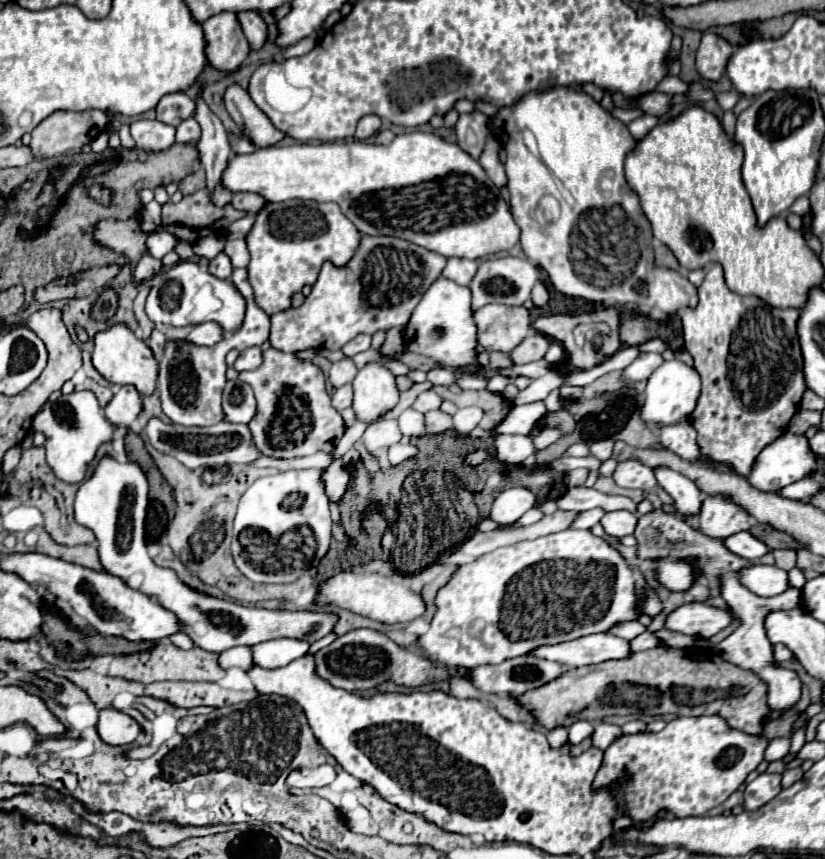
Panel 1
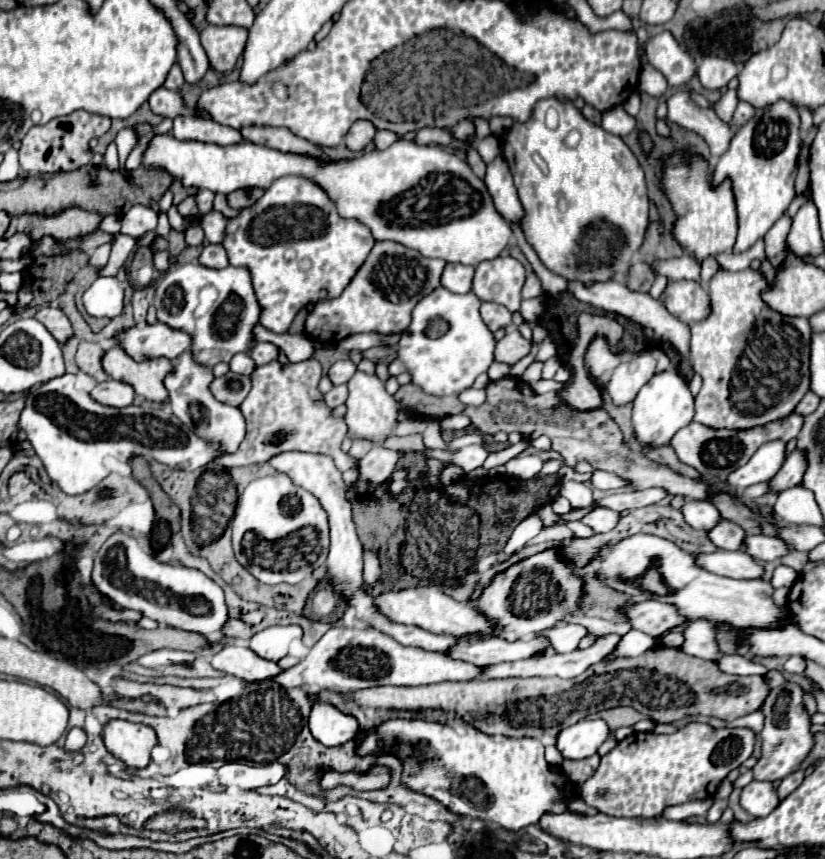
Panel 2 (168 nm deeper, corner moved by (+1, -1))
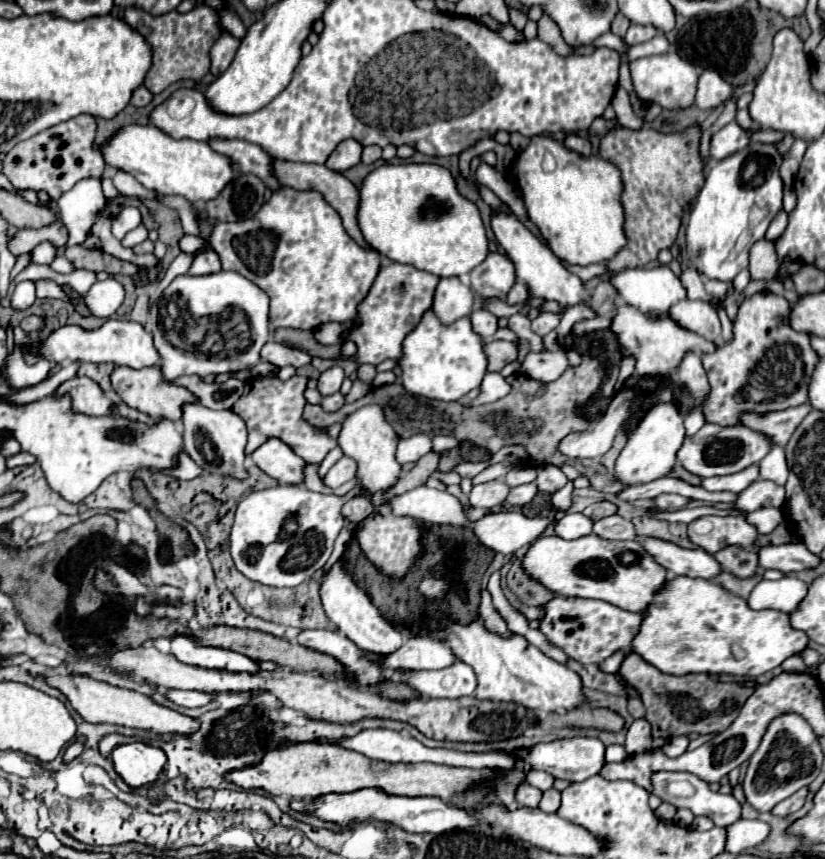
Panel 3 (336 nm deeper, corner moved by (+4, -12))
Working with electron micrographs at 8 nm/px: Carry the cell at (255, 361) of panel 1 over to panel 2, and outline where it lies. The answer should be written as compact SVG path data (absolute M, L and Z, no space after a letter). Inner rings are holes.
M258 342L258 344L252 348L250 356L254 358L256 366L262 366L262 364L268 364L268 362L276 360L276 358L278 358L278 352L280 352L278 346L274 346L274 344L270 344L270 342Z

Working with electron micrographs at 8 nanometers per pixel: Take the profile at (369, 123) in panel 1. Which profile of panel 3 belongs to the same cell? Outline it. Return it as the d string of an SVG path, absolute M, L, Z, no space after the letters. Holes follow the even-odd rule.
M345 139L343 143L339 143L339 147L331 153L331 159L327 159L327 167L333 171L347 171L351 167L355 167L357 163L361 163L361 153L363 153L363 145L355 139Z

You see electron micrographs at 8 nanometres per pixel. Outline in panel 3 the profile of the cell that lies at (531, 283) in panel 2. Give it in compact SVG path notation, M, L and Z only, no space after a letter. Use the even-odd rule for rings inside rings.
M517 281L515 287L513 287L513 289L509 291L509 295L507 295L507 303L509 303L509 305L523 305L523 303L527 301L527 297L529 297L527 285L521 283L521 281Z

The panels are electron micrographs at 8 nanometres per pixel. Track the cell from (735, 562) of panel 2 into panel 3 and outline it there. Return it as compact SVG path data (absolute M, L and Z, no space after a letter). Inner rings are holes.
M643 539L647 553L655 557L659 565L663 565L673 575L683 575L691 579L705 579L713 583L713 579L723 571L723 567L715 561L713 555L697 549L675 547L675 543L667 543L661 539Z

